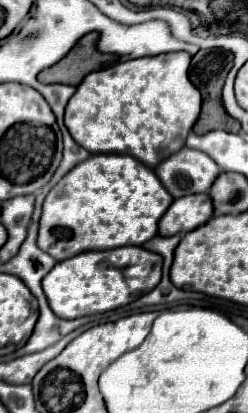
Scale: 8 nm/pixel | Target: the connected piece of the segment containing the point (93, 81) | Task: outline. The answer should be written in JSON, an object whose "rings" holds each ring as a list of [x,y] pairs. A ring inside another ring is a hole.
{"rings":[[[174,51],[88,73],[64,115],[74,141],[90,153],[126,153],[150,169],[160,165],[184,147],[202,109],[202,95],[188,77],[190,59],[190,53]]]}

